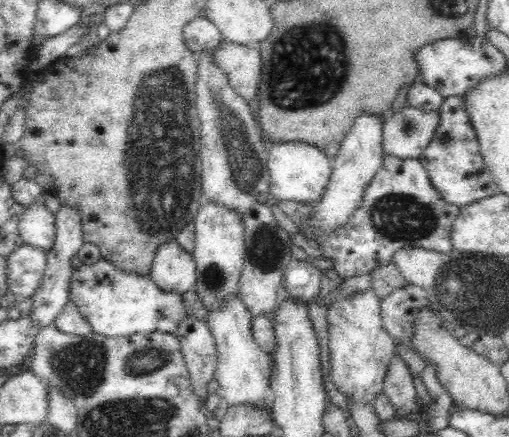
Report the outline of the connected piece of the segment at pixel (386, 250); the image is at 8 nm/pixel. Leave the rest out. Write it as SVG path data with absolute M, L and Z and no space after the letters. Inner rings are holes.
M384 154L381 168L364 191L362 203L341 228L319 243L319 247L326 257L334 259L333 269L344 280L392 264L399 249L422 247L450 252L450 225L459 208L440 198L419 158L400 159Z

